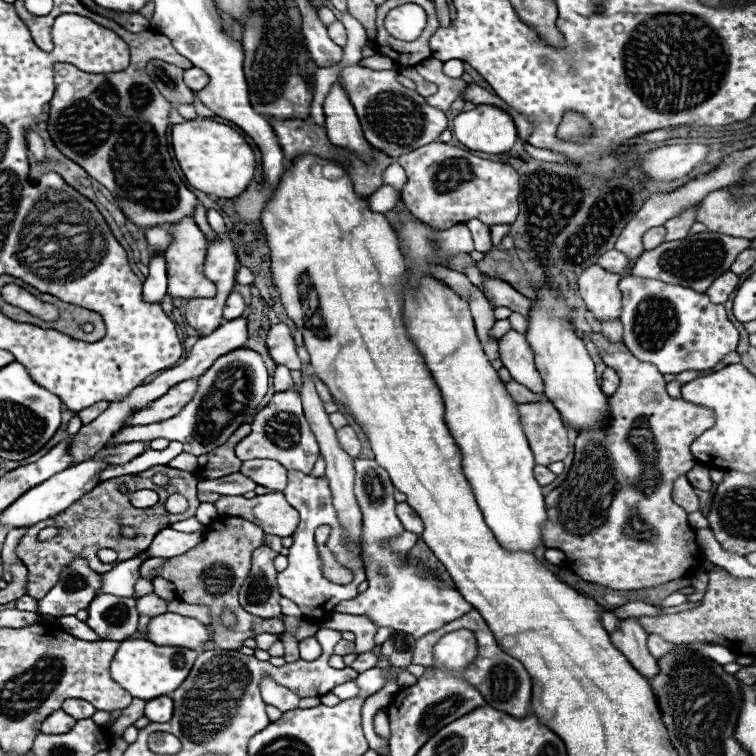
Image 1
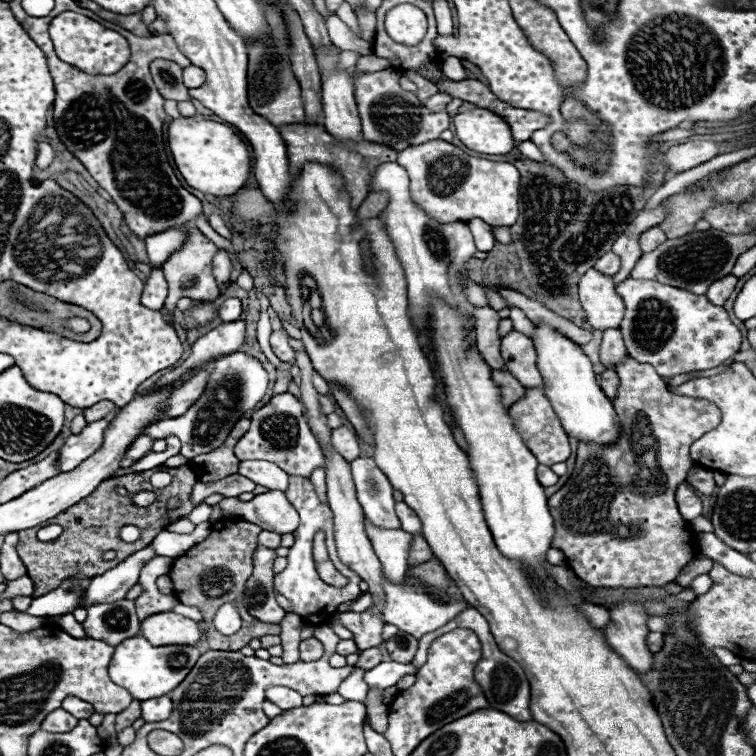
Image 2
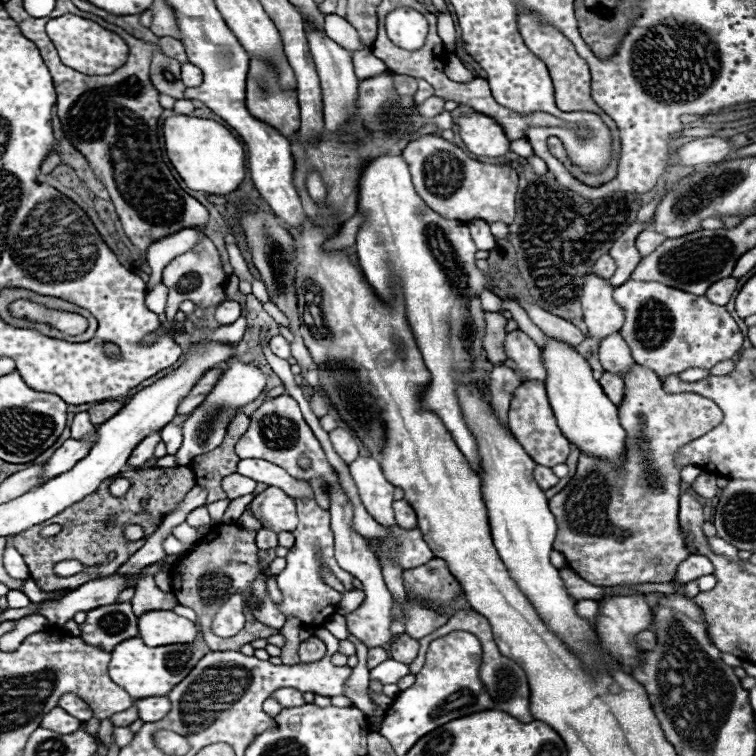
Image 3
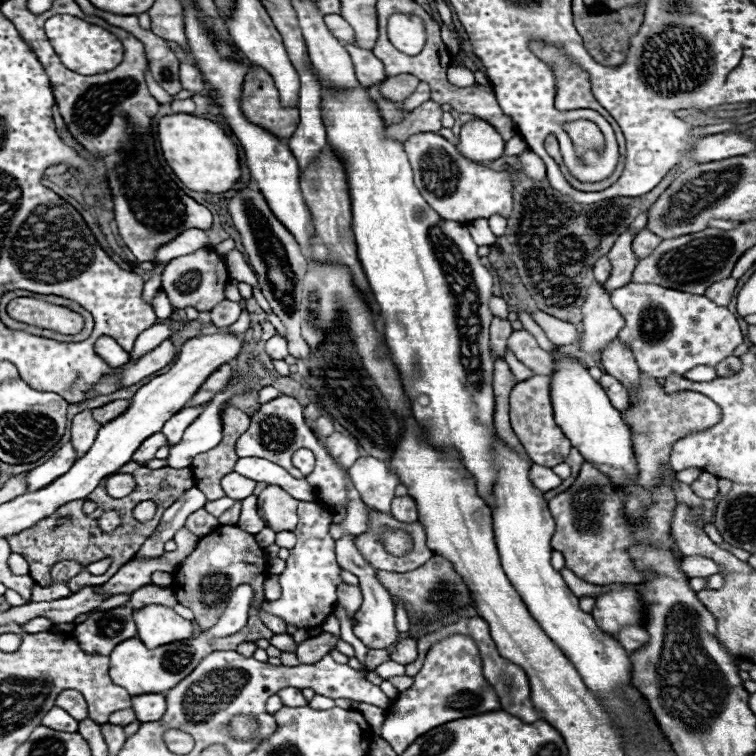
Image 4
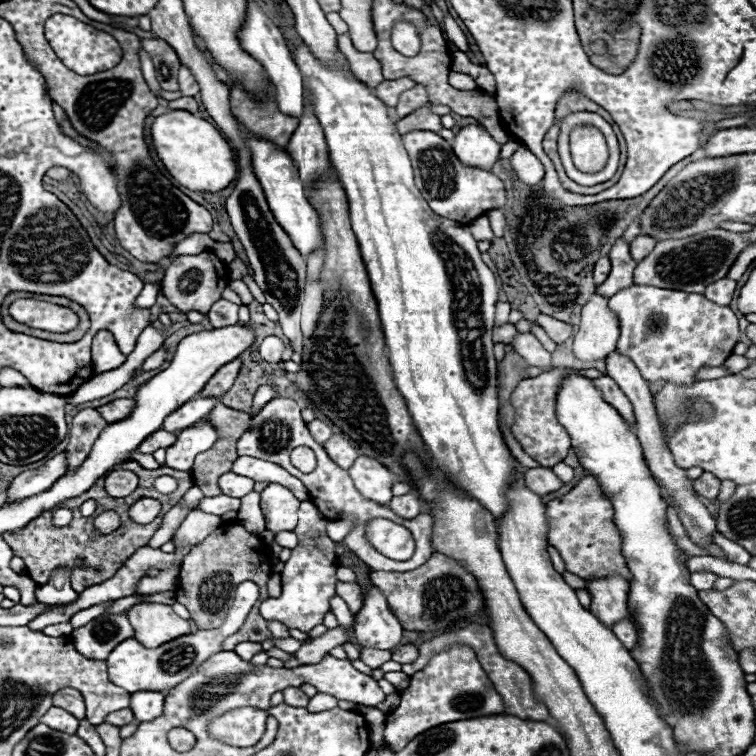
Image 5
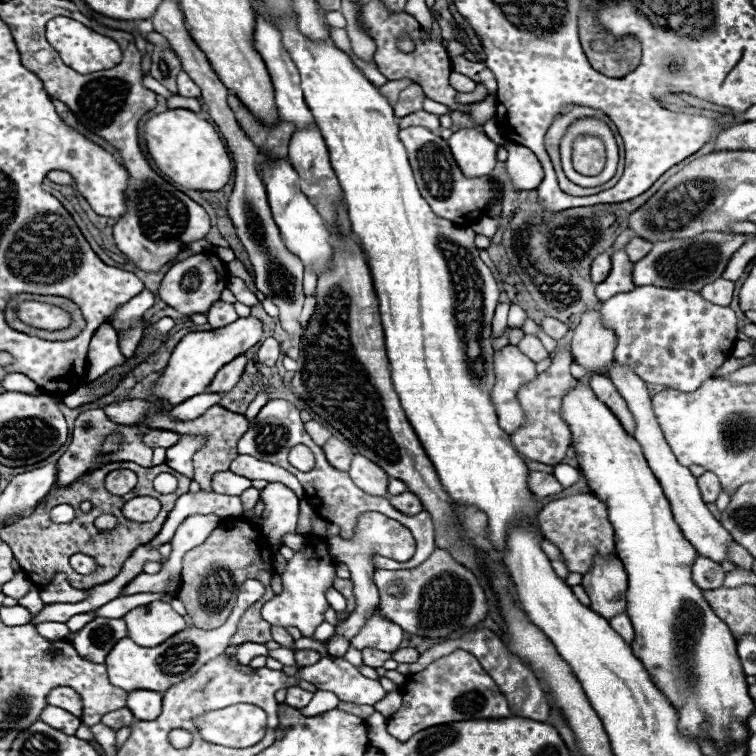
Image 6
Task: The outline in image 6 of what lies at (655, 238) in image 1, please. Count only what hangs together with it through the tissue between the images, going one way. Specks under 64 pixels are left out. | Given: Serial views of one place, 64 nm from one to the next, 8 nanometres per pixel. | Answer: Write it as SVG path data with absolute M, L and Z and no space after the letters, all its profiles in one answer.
M632 238L626 246L626 252L628 252L628 258L632 262L636 260L642 260L648 252L652 250L652 244L648 244L648 240L640 240L640 238Z

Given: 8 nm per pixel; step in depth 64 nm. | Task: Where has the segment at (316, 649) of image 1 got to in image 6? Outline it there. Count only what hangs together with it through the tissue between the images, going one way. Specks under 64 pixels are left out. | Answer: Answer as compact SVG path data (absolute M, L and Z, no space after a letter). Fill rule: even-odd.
M366 512L358 518L358 526L356 526L356 536L346 542L344 538L328 538L328 544L330 544L330 554L336 562L342 562L350 568L352 572L352 582L354 582L354 596L356 596L356 608L354 612L350 612L348 620L342 622L336 630L334 630L334 636L340 634L344 636L346 640L354 638L358 634L358 630L364 626L366 618L376 610L376 604L380 602L380 596L378 596L378 588L372 580L372 574L374 574L374 564L372 564L372 556L380 555L388 557L400 562L406 562L414 556L414 538L410 534L408 528L404 528L402 524L398 524L396 520L392 518L386 518L378 512ZM298 650L296 652L296 664L298 666L310 666L320 660L320 654L316 650Z

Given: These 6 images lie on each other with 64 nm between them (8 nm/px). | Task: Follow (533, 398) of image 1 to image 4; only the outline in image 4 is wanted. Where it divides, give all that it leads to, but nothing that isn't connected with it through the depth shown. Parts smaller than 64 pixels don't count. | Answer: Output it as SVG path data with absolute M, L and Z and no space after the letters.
M498 358L494 364L494 384L492 384L492 390L496 396L496 412L494 412L494 424L496 426L494 428L502 440L506 440L516 452L526 456L522 450L522 444L518 442L512 428L508 426L508 396L510 396L510 390L514 386L516 386L516 380L514 380L508 364L502 358Z

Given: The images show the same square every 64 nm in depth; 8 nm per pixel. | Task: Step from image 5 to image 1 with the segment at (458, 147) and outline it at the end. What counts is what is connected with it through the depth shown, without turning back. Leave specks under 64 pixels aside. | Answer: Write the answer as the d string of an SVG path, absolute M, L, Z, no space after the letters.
M480 104L454 118L454 136L470 150L502 154L516 142L516 124L502 108Z

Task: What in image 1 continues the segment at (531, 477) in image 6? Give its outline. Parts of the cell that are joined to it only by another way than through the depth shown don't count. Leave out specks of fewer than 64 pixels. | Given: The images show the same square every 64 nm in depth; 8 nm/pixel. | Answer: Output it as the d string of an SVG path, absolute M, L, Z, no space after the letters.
M536 466L534 468L534 476L536 476L536 480L538 480L540 486L546 486L546 484L554 482L554 478L556 478L556 474L552 474L546 466Z

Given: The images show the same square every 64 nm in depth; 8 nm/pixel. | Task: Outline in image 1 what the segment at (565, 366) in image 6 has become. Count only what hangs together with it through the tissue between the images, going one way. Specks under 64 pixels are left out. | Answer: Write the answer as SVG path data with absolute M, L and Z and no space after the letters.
M550 402L520 404L518 410L536 464L548 466L564 460L568 456L568 438L558 410Z

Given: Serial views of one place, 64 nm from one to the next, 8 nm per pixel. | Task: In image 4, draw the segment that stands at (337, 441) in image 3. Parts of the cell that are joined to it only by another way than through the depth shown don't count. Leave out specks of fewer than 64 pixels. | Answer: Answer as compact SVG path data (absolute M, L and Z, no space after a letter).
M334 432L328 436L328 448L332 452L334 458L338 458L346 468L350 468L350 464L360 458L360 452L358 452L358 444L356 444L356 438L352 438L350 434L346 432Z

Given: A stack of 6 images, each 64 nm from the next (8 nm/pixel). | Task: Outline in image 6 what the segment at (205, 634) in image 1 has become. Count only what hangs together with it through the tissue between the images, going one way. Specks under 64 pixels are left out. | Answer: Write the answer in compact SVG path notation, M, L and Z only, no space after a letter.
M150 602L130 610L126 616L128 638L140 646L156 646L186 628L186 622L180 614L172 610L168 602Z

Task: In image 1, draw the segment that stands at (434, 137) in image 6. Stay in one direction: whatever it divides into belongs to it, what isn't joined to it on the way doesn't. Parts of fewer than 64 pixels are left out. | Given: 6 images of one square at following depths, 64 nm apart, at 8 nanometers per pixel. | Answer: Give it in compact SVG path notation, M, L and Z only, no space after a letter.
M444 142L412 150L400 156L398 162L408 176L402 188L402 202L424 224L432 224L432 228L452 228L472 218L488 226L512 224L518 216L518 174L512 166L482 160Z

